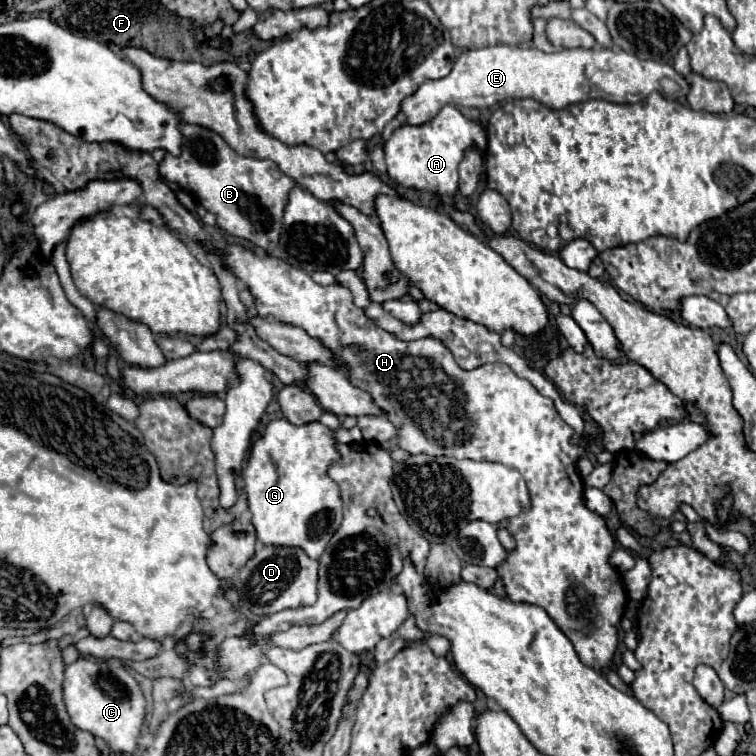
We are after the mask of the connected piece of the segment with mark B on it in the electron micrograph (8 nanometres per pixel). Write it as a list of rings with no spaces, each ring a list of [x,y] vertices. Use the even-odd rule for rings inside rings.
[[[181,122],[183,134],[181,154],[165,154],[159,164],[159,174],[173,184],[187,190],[201,206],[213,212],[227,234],[251,240],[263,250],[273,250],[279,242],[283,210],[287,206],[287,194],[293,190],[295,180],[279,172],[271,160],[239,156],[229,144],[209,128]]]

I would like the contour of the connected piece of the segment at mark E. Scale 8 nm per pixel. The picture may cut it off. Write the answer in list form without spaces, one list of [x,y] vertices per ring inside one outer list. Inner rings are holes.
[[[495,44],[477,50],[465,50],[449,76],[441,80],[427,80],[419,90],[401,102],[403,126],[427,124],[445,104],[451,106],[471,106],[471,108],[491,108],[493,104],[509,98],[535,98],[547,108],[561,110],[571,104],[579,104],[591,98],[603,98],[617,104],[631,104],[645,100],[651,92],[661,90],[659,80],[671,78],[681,84],[681,76],[669,66],[653,60],[639,60],[619,48],[607,50],[559,50],[545,54],[537,48],[519,48],[509,44]],[[675,74],[675,78],[673,78]]]

